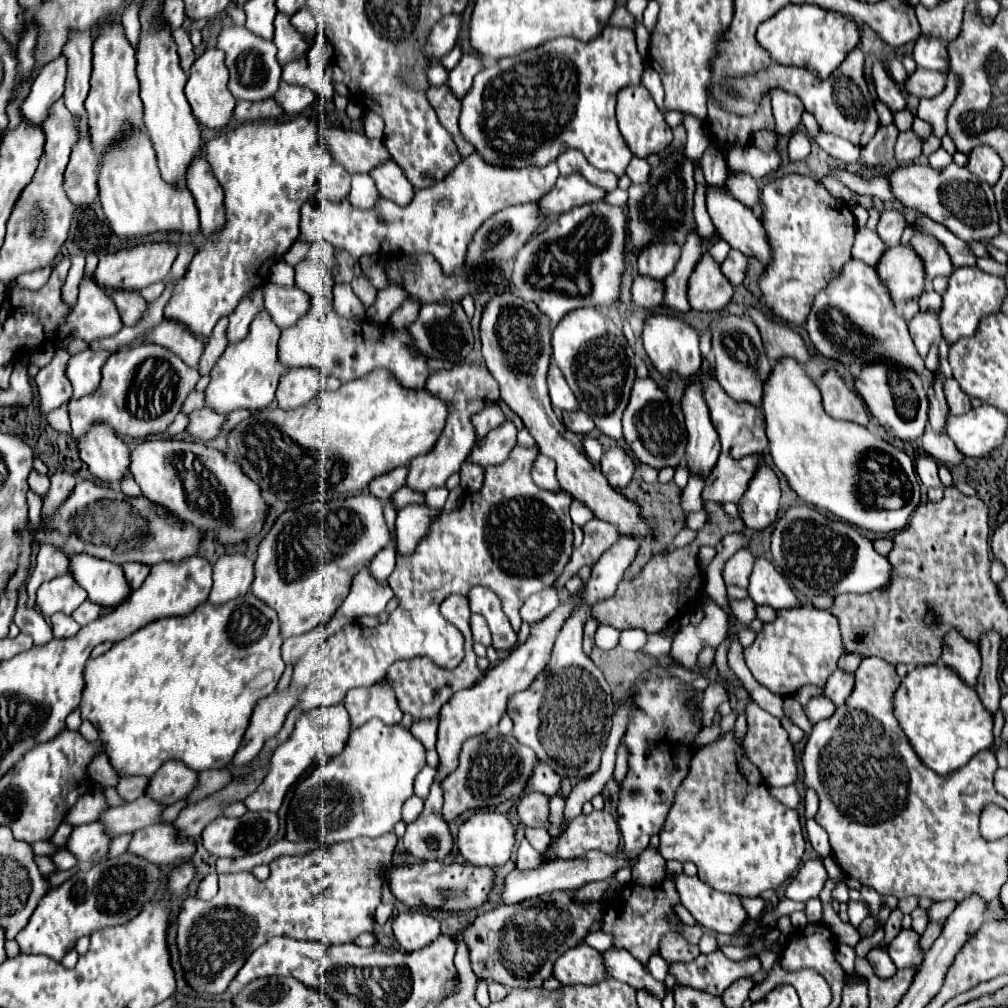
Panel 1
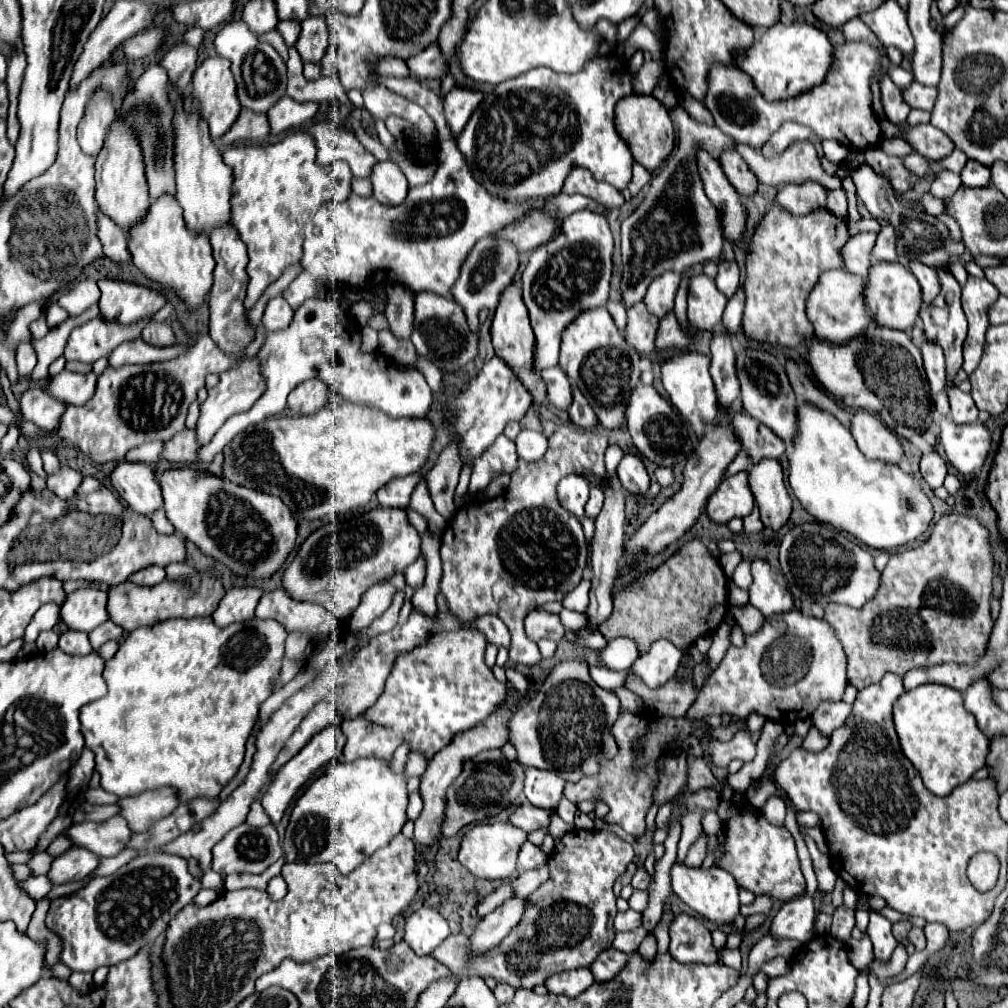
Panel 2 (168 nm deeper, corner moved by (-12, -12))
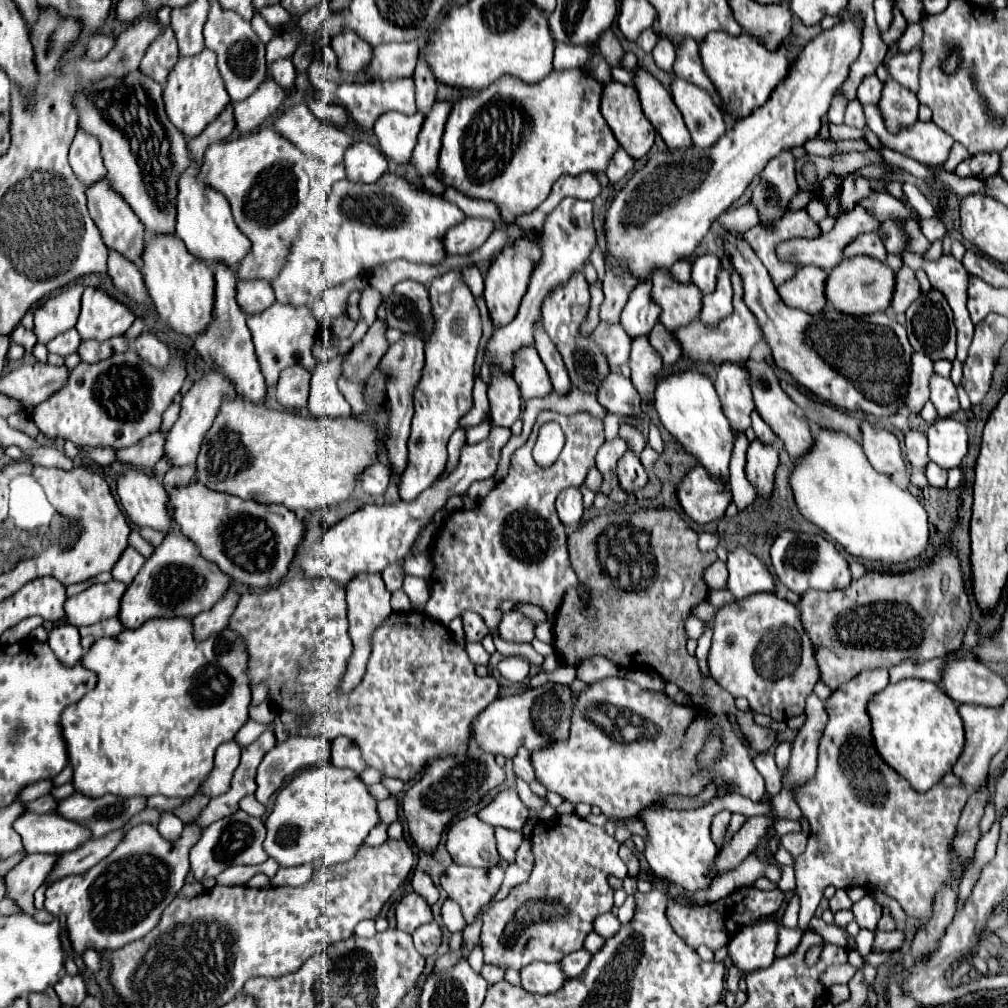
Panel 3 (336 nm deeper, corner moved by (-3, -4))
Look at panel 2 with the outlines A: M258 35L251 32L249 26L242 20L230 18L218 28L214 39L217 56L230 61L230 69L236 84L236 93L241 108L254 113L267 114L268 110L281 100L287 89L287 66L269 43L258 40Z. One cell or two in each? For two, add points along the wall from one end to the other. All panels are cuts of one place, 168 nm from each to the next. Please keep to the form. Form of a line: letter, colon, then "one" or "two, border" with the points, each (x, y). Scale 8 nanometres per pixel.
A: one

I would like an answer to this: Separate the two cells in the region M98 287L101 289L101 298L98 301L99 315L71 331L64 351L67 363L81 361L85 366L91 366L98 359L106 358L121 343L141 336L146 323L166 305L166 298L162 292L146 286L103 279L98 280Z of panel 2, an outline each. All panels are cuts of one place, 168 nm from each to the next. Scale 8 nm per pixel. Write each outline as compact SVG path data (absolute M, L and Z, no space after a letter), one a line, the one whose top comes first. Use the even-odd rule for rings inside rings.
M98 280L98 287L101 292L99 299L99 317L108 323L120 323L121 325L133 325L143 320L150 320L164 305L166 298L162 292L153 288L143 287L133 283L123 282L121 280Z
M97 316L82 323L74 327L66 341L66 362L81 361L85 366L91 366L98 359L106 358L121 343L141 336L141 331L148 322L143 320L133 325L121 325L108 323Z

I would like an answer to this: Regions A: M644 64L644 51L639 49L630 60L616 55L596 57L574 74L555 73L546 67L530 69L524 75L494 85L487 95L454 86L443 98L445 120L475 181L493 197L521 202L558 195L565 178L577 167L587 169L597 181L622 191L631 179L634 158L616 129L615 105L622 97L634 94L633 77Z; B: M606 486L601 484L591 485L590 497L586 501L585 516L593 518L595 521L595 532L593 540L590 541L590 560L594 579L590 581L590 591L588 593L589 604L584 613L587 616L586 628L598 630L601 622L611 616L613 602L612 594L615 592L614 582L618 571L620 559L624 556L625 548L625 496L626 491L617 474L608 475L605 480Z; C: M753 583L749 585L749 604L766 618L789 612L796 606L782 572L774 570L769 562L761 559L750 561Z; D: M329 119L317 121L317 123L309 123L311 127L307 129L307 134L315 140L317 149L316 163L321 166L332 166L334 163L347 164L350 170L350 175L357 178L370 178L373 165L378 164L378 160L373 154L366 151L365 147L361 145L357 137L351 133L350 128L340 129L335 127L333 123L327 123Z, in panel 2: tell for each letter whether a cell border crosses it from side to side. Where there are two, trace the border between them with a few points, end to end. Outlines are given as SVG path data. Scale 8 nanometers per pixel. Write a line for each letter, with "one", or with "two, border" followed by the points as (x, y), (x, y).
A: two, border (484, 95), (460, 131), (456, 141)
B: two, border (605, 487), (603, 489), (603, 502), (594, 520)
C: one
D: one

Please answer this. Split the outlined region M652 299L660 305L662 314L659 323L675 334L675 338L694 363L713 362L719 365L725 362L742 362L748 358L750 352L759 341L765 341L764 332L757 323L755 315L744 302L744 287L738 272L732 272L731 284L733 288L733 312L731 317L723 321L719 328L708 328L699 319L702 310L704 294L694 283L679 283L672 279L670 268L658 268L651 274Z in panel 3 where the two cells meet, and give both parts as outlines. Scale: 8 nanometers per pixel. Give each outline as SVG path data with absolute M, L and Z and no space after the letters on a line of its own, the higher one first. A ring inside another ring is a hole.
M670 268L655 269L650 279L653 284L652 299L656 301L656 304L660 305L662 311L659 323L662 323L666 329L674 332L676 329L681 329L685 325L692 324L692 321L699 318L704 294L702 294L702 291L697 285L694 285L692 282L679 283L672 279Z
M732 272L731 284L733 288L732 316L727 317L727 320L723 321L719 328L708 328L701 324L699 318L696 318L692 324L685 325L673 332L683 352L686 352L694 363L713 362L718 366L725 362L742 362L744 358L749 357L750 352L759 341L765 341L764 332L762 332L760 324L757 323L755 315L745 305L744 287L738 272Z

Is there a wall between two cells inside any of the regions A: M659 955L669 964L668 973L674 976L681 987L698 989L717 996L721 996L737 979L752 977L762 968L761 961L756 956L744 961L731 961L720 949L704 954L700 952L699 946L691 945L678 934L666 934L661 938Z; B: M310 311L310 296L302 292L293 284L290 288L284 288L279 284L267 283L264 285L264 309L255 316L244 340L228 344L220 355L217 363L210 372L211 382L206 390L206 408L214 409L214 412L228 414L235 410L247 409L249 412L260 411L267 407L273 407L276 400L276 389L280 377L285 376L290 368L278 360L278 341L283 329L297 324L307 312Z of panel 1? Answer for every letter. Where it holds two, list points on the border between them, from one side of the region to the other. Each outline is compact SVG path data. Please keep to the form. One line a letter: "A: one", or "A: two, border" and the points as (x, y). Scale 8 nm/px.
A: two, border (700, 952), (689, 961), (678, 961), (669, 966)
B: two, border (265, 308), (270, 318), (282, 329)

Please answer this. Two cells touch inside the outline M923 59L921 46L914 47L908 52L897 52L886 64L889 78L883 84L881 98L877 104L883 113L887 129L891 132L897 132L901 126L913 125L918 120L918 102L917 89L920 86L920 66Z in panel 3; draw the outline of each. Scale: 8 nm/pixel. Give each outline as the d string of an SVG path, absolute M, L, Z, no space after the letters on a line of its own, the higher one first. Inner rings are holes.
M921 46L908 52L897 52L886 64L889 78L903 87L917 92L920 86L920 66L923 59Z
M888 78L883 84L877 106L883 113L887 129L897 132L901 126L913 125L918 120L920 104L917 92L903 87L895 79Z

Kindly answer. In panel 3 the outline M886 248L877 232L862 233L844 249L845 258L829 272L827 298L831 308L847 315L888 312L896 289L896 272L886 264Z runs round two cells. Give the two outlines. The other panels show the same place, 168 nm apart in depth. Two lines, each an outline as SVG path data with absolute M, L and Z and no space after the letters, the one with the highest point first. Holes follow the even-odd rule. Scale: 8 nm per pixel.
M877 232L860 234L844 249L845 258L868 255L869 257L876 258L877 261L886 262L888 254L880 234Z
M868 255L844 258L829 272L827 298L831 308L847 315L872 315L888 312L896 289L896 272L886 262L877 261Z

